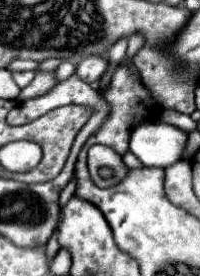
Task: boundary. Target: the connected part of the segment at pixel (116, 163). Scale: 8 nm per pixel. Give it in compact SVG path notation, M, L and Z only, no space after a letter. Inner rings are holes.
M95 144L89 148L87 165L91 179L97 187L113 187L113 185L117 185L117 181L123 181L123 177L127 177L127 173L129 173L129 167L123 163L123 157L102 144ZM99 167L111 167L115 171L115 177L101 179L97 175Z

